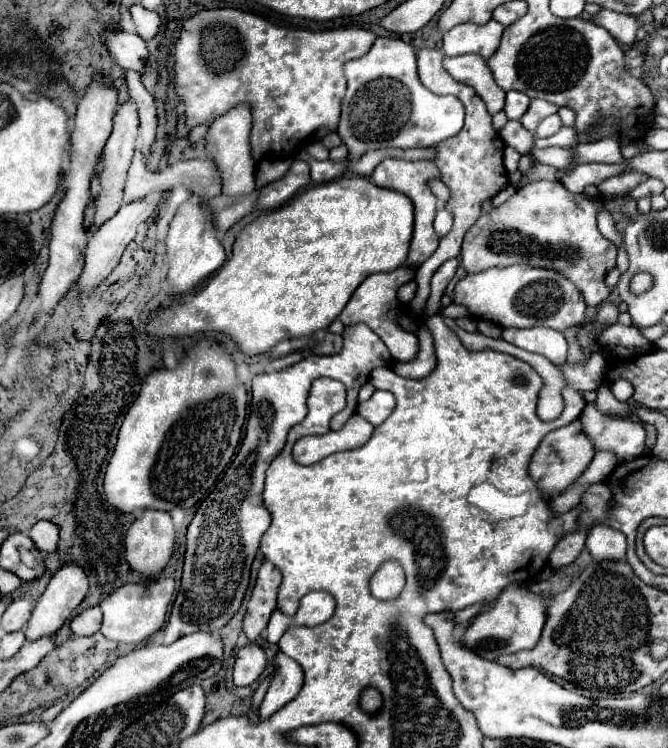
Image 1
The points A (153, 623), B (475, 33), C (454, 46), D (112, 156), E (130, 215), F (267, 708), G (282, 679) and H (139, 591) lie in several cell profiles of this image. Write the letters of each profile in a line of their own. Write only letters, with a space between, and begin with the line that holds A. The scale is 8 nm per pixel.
A H
B C
D
E
F G

